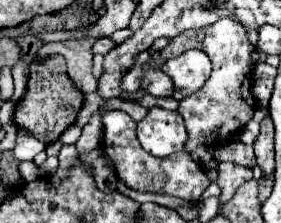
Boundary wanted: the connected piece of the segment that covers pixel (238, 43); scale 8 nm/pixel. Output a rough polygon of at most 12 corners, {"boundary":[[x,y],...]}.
{"boundary":[[230,17],[174,37],[162,59],[200,41],[212,73],[180,101],[184,147],[226,143],[252,119],[246,29]]}

